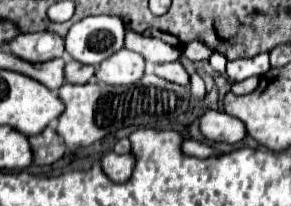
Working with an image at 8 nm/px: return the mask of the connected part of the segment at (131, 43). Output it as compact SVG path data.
M129 31L125 35L125 47L131 51L137 51L145 57L149 71L157 65L157 63L165 63L165 61L177 61L181 57L181 51L161 39L155 37L145 37L139 33Z

